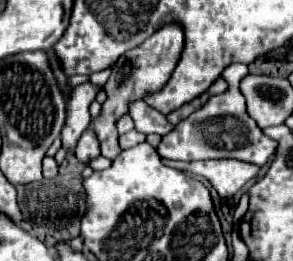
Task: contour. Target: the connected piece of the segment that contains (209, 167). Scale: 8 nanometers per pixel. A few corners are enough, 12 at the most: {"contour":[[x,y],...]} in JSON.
{"contour":[[238,159],[178,163],[188,175],[206,177],[220,197],[232,197],[260,171]]}

